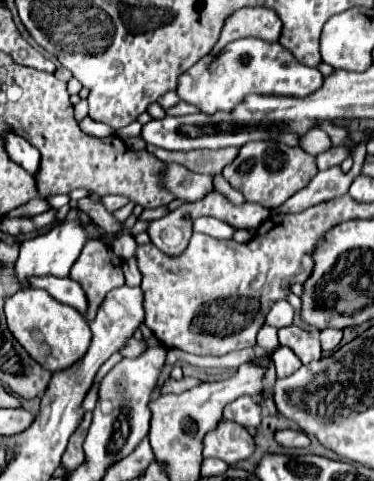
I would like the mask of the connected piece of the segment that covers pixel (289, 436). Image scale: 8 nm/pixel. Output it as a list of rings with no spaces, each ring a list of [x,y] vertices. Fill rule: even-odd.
[[[280,430],[274,434],[274,438],[284,448],[308,448],[308,444],[310,444],[306,434],[294,432],[294,430]]]

